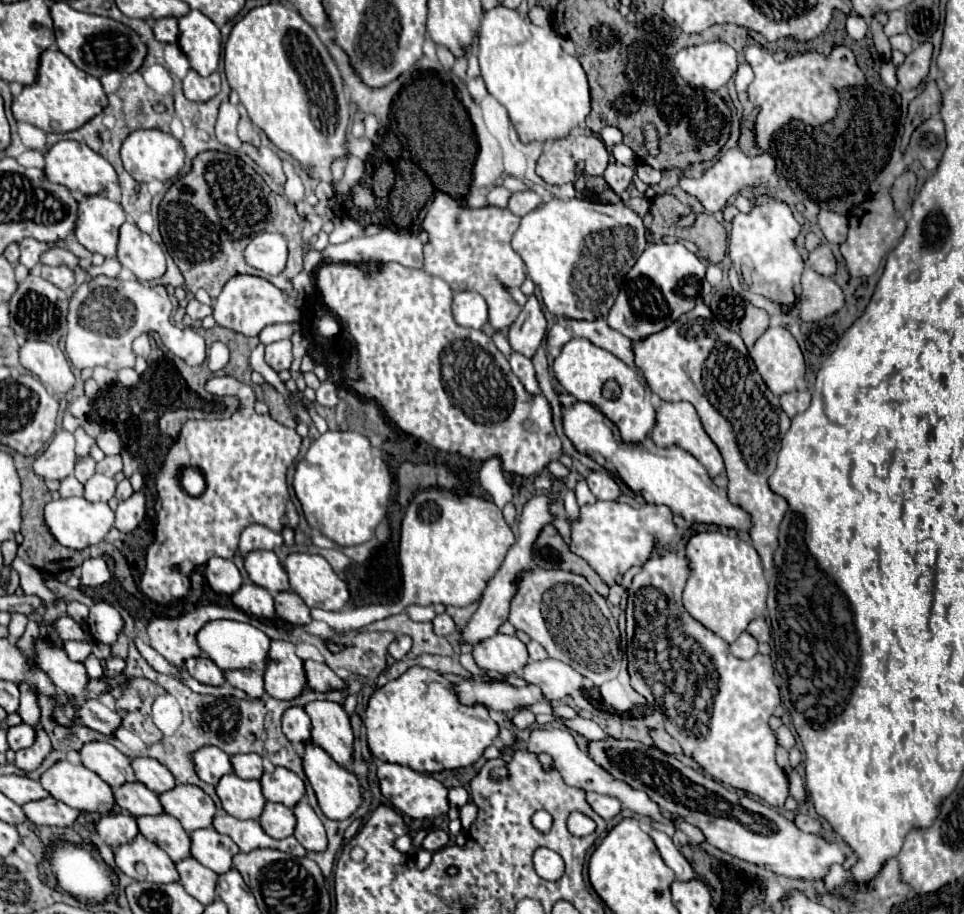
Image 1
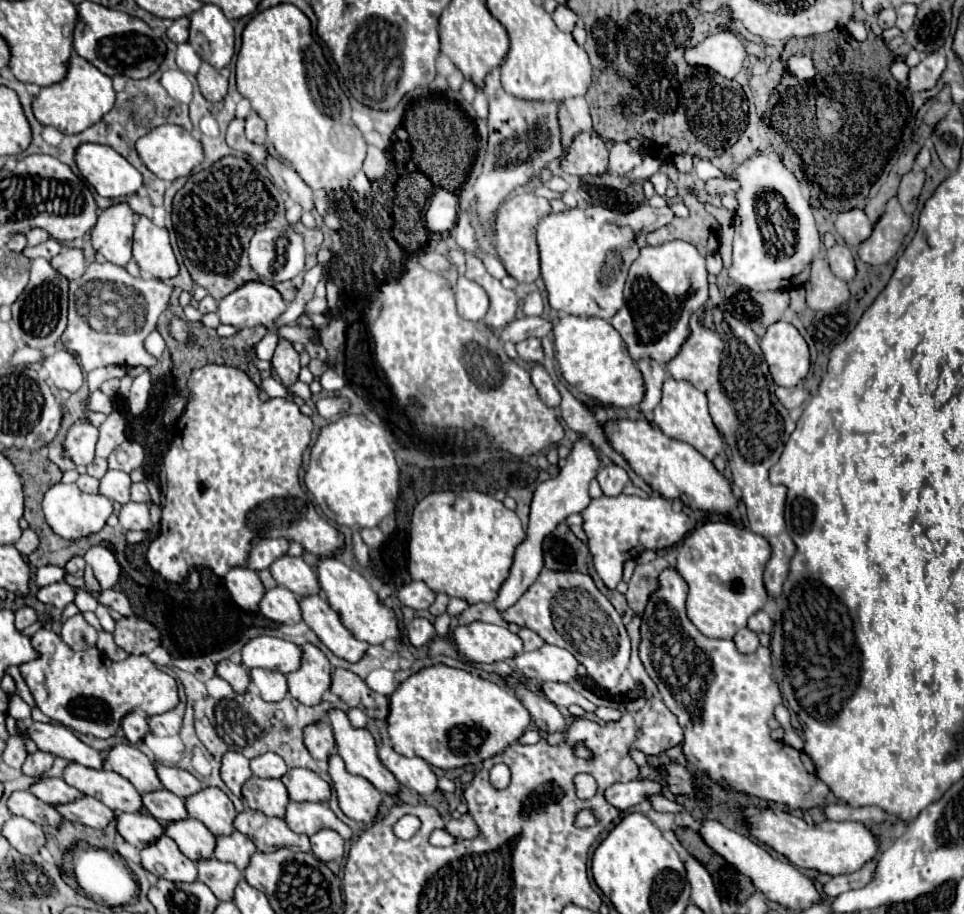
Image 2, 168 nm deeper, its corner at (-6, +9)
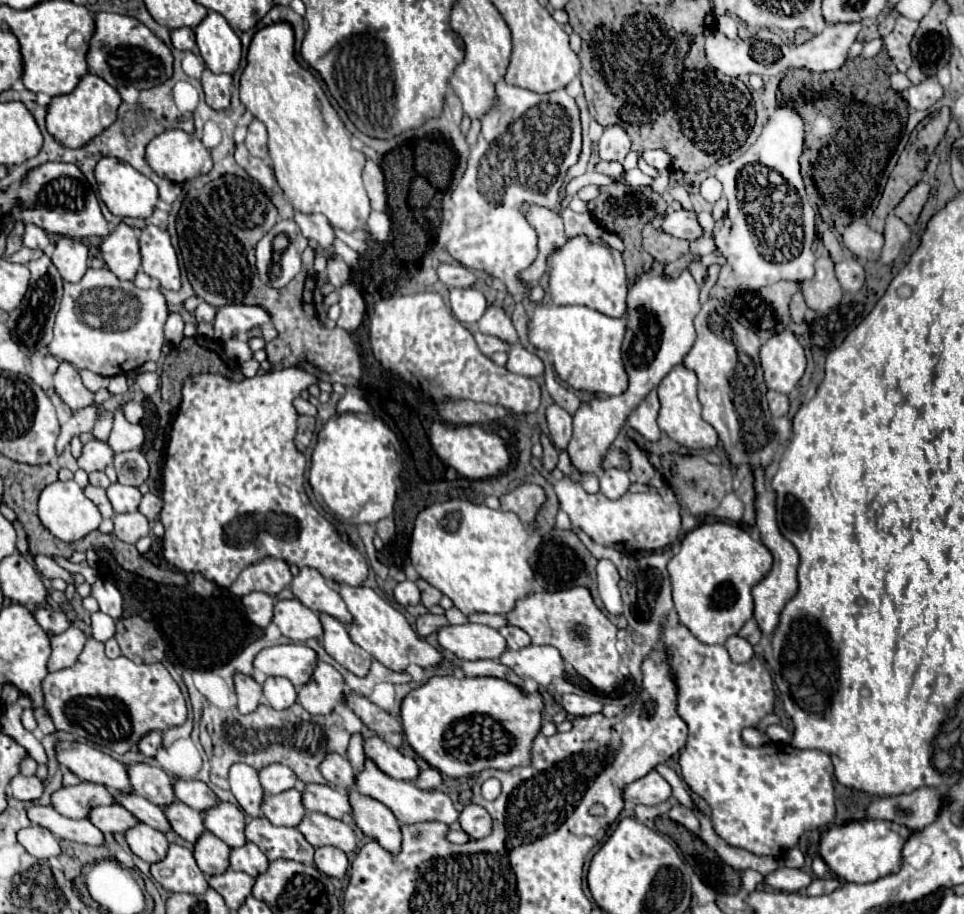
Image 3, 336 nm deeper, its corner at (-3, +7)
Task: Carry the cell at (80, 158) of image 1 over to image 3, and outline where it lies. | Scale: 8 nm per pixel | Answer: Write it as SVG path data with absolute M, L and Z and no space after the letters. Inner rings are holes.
M101 157L95 165L95 179L99 185L99 195L107 209L119 217L149 217L157 203L157 185L147 179L143 173L133 169L125 161L117 161L115 157Z

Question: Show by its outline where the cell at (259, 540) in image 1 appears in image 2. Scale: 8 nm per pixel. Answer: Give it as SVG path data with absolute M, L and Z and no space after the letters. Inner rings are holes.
M264 539L252 549L250 559L248 559L248 569L252 571L262 571L270 569L270 565L284 557L288 553L288 541L286 539Z

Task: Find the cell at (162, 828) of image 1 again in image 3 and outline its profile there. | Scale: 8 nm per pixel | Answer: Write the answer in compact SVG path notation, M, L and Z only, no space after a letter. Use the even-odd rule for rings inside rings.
M203 831L193 843L193 857L205 875L223 873L229 867L229 847L209 831Z

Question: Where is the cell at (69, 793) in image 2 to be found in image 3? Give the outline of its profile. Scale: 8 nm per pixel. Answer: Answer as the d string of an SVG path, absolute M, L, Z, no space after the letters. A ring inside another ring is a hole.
M79 783L73 787L61 787L51 795L51 805L69 819L85 819L95 805L115 803L113 795L97 783Z

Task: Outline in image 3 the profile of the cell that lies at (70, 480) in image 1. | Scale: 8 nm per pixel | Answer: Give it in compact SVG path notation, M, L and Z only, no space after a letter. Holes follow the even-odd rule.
M87 485L83 489L83 493L85 493L85 497L89 497L99 507L99 511L101 511L103 517L113 517L115 515L115 511L113 511L113 507L111 507L111 503L109 503L109 499L105 495L105 489L95 487L95 485Z

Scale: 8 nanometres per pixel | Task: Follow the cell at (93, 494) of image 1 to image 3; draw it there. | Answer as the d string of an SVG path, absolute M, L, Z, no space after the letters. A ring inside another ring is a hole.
M121 483L109 485L107 497L109 497L115 513L131 513L131 511L137 511L137 505L141 501L141 493L139 493L137 487L121 485Z

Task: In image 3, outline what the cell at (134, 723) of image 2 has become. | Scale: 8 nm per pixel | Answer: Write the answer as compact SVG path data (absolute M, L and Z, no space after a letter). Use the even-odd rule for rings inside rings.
M153 731L153 733L147 733L145 737L141 737L139 741L139 751L147 757L153 757L157 753L157 749L161 747L161 733Z

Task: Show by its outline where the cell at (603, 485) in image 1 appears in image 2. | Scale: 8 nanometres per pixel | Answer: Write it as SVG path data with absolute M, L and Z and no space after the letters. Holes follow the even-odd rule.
M610 465L610 467L602 467L600 475L596 479L598 479L604 495L620 495L624 485L628 483L628 473L618 465Z

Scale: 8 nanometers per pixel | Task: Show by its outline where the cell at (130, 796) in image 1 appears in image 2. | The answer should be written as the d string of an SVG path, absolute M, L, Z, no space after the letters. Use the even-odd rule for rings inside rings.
M168 789L160 791L150 791L142 795L144 807L162 823L172 823L172 821L182 821L188 817L186 811L186 801Z

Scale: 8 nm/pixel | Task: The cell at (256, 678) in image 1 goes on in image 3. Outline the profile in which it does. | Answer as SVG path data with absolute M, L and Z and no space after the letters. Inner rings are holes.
M267 677L263 683L263 697L273 709L281 711L297 701L297 691L285 677Z

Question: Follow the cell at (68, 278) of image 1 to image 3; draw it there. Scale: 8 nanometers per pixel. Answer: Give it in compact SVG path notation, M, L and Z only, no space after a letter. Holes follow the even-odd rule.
M61 237L55 245L51 261L65 281L77 283L87 271L87 247L77 239Z

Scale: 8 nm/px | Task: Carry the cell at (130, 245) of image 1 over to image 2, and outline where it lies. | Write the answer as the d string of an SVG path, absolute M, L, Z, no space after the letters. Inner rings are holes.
M140 217L136 223L132 251L142 273L162 281L178 275L178 263L168 241L168 231L156 227L148 217Z

